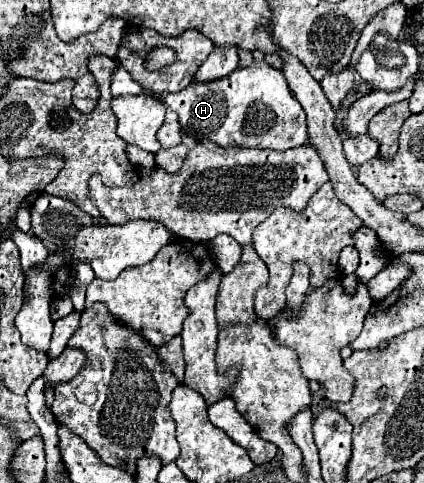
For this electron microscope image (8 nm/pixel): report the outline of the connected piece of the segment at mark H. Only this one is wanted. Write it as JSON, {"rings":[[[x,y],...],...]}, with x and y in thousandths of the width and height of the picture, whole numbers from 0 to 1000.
{"rings":[[[613,104],[594,108],[599,128],[580,141],[557,141],[547,153],[505,166],[505,170],[453,170],[439,186],[420,195],[392,195],[387,215],[420,236],[425,261],[462,294],[500,294],[514,302],[566,302],[566,306],[637,306],[637,311],[679,311],[726,294],[717,228],[698,203],[689,203],[670,157],[660,145],[642,141]]]}

